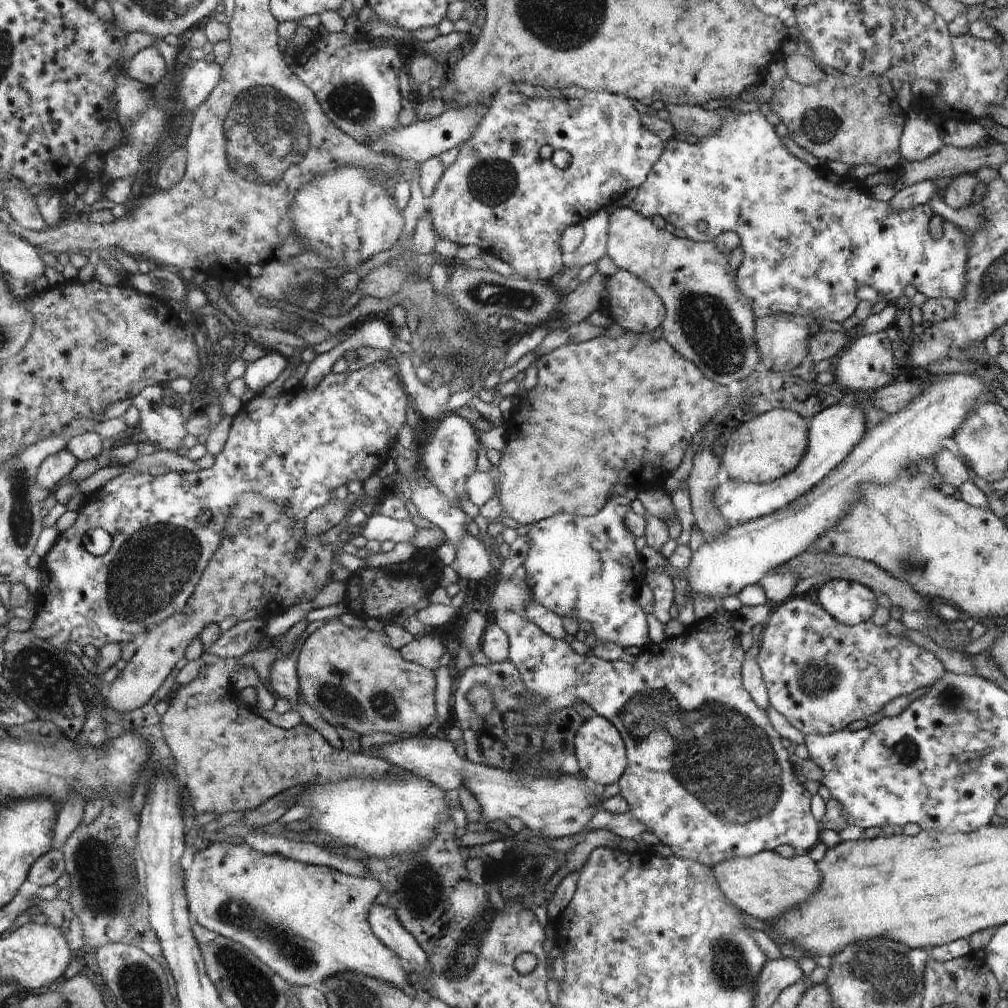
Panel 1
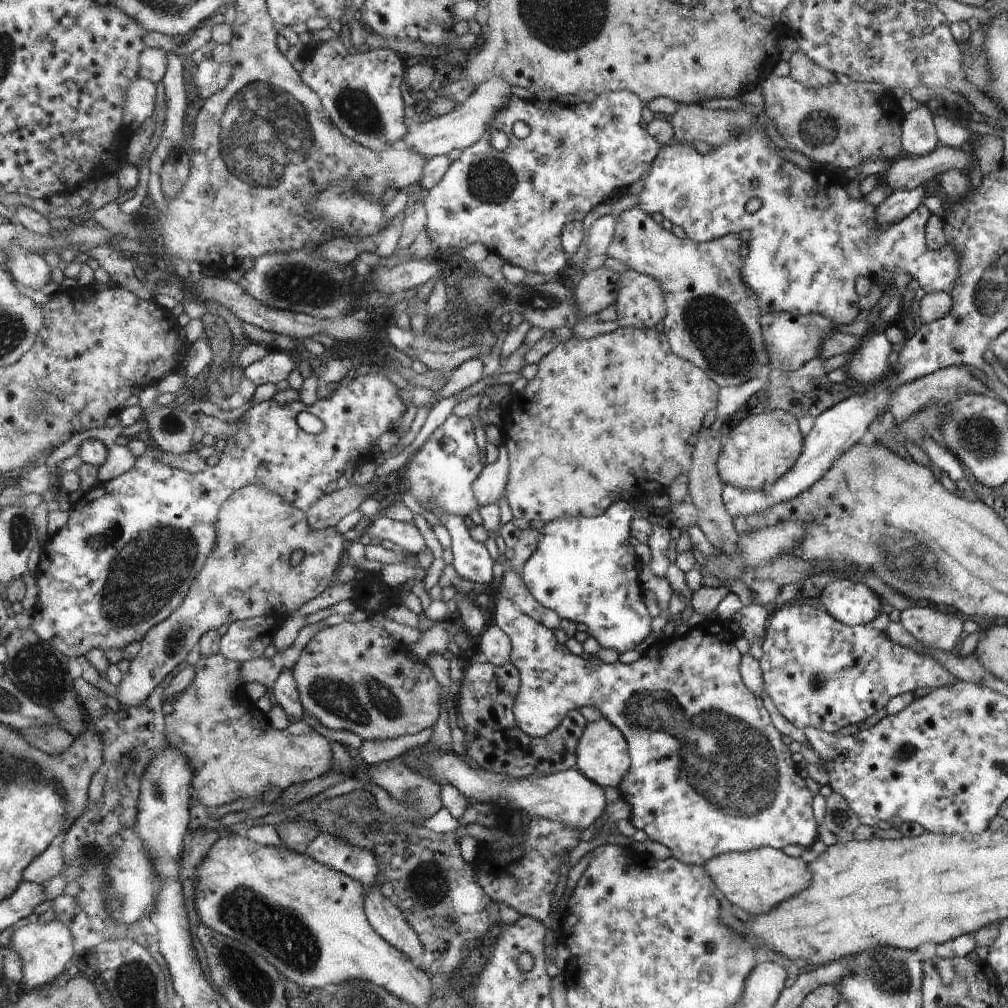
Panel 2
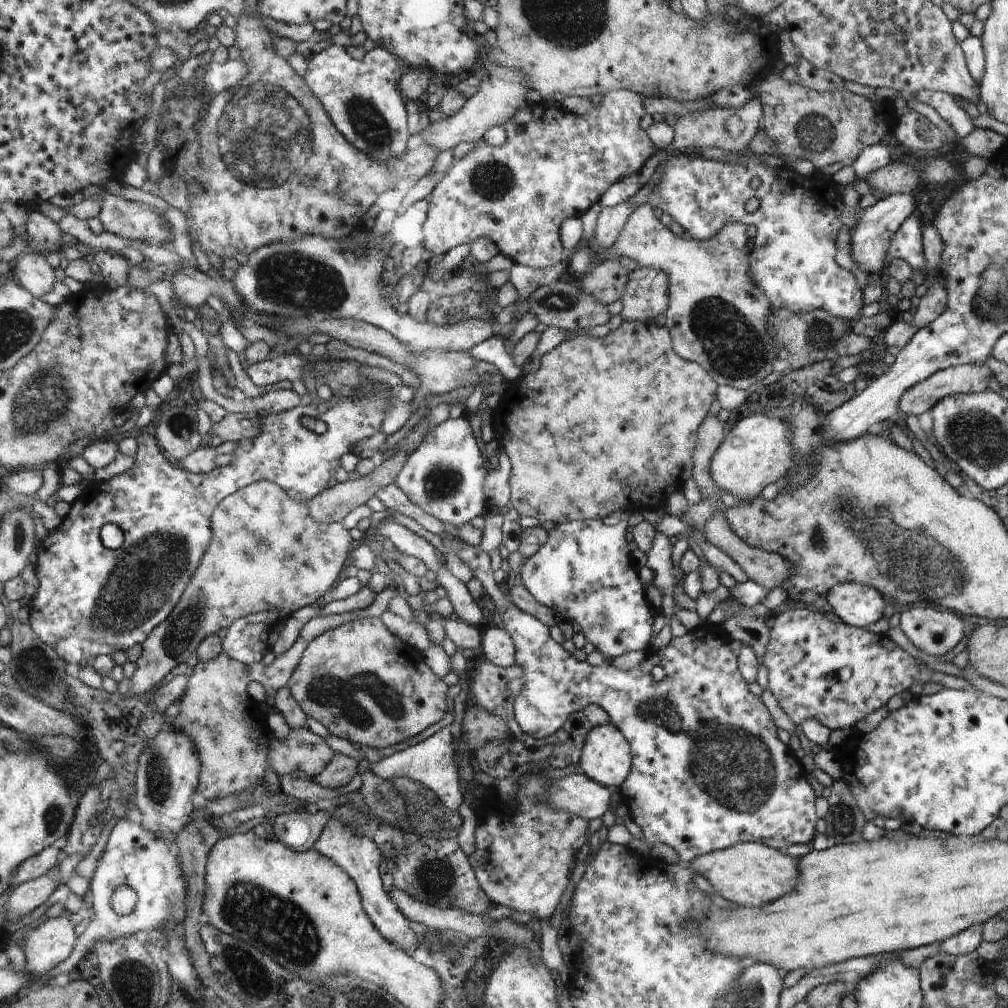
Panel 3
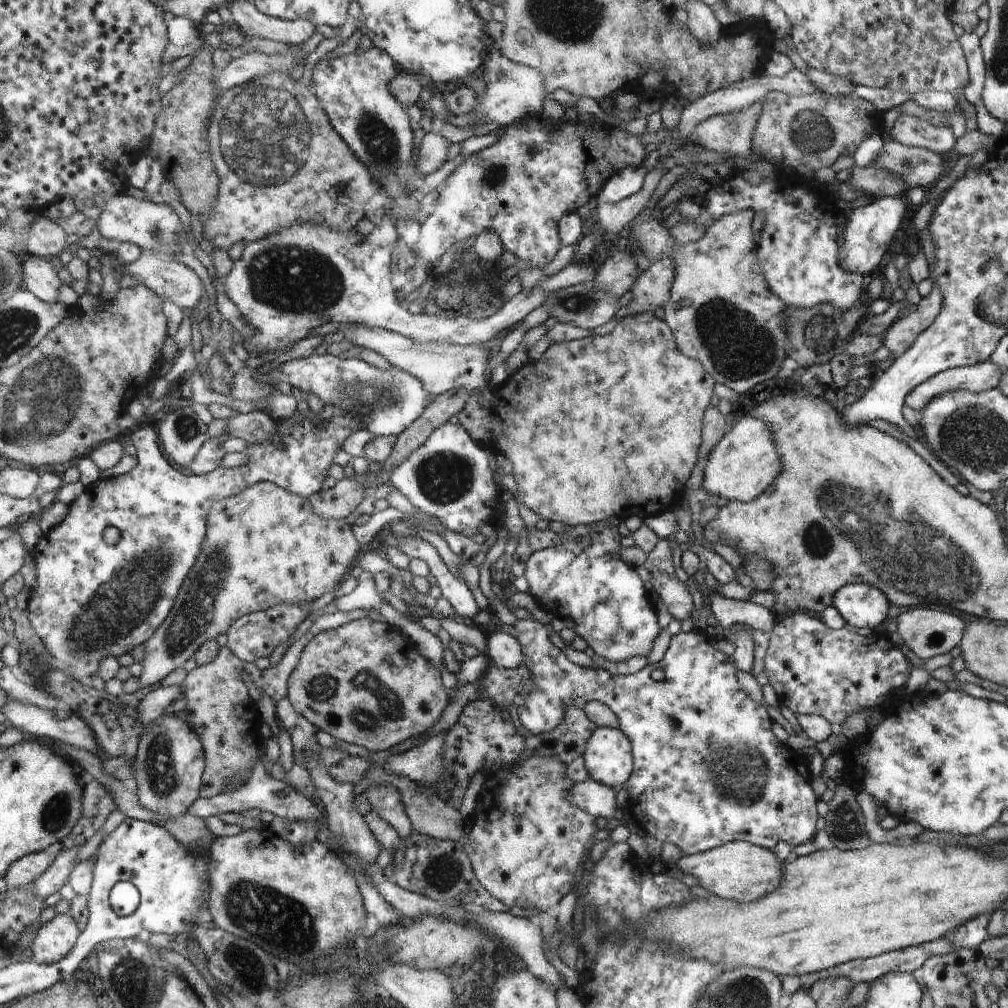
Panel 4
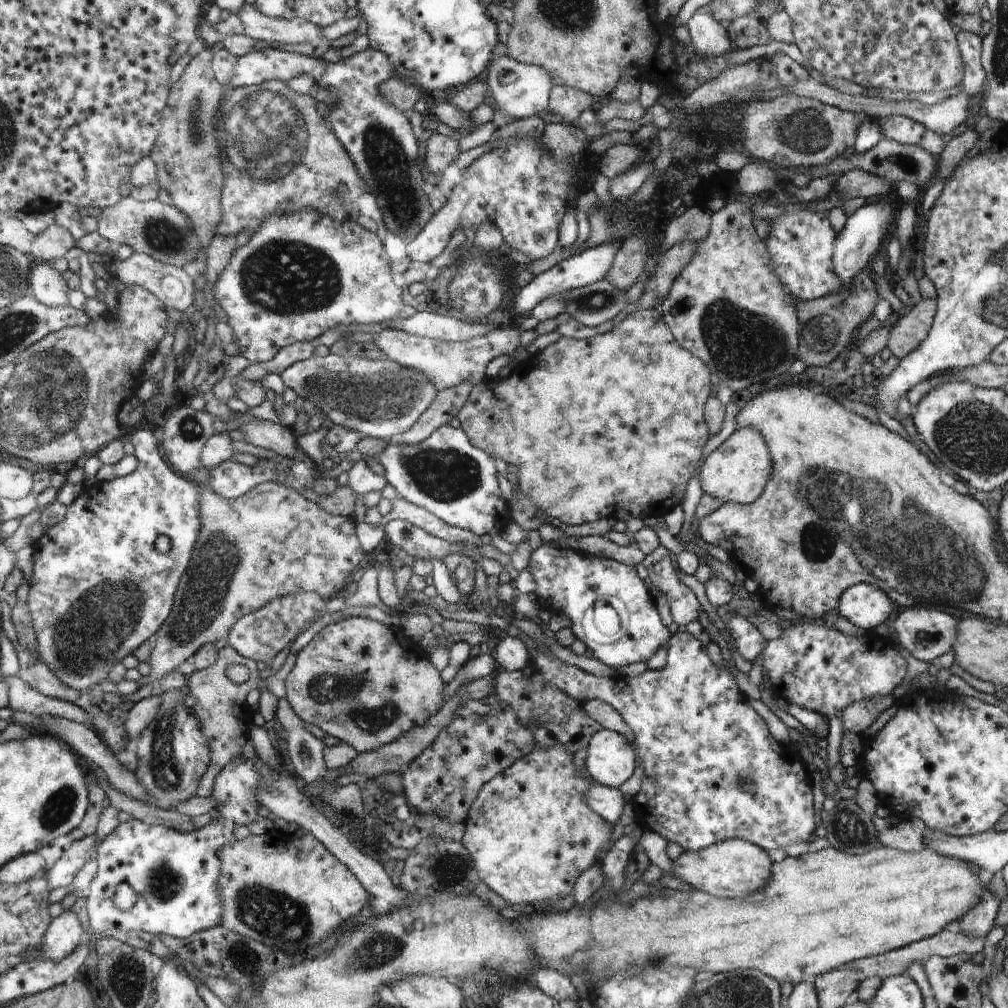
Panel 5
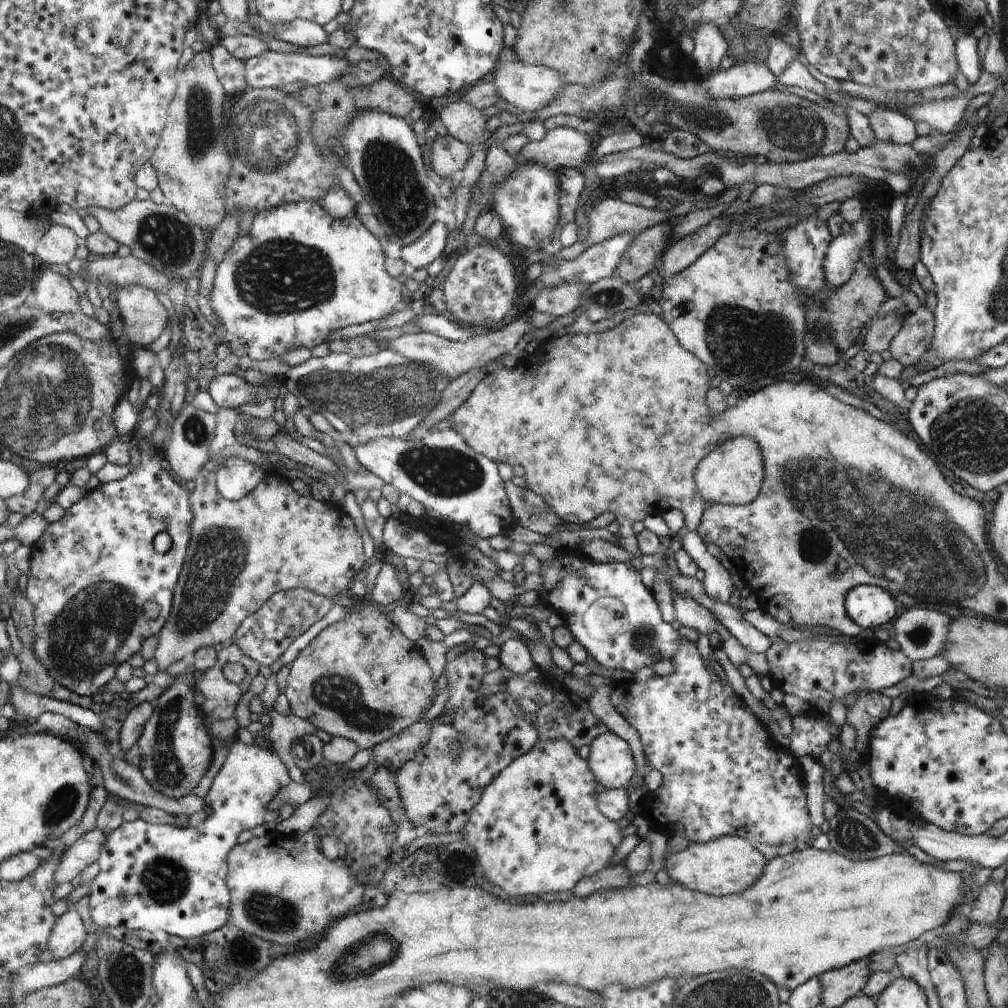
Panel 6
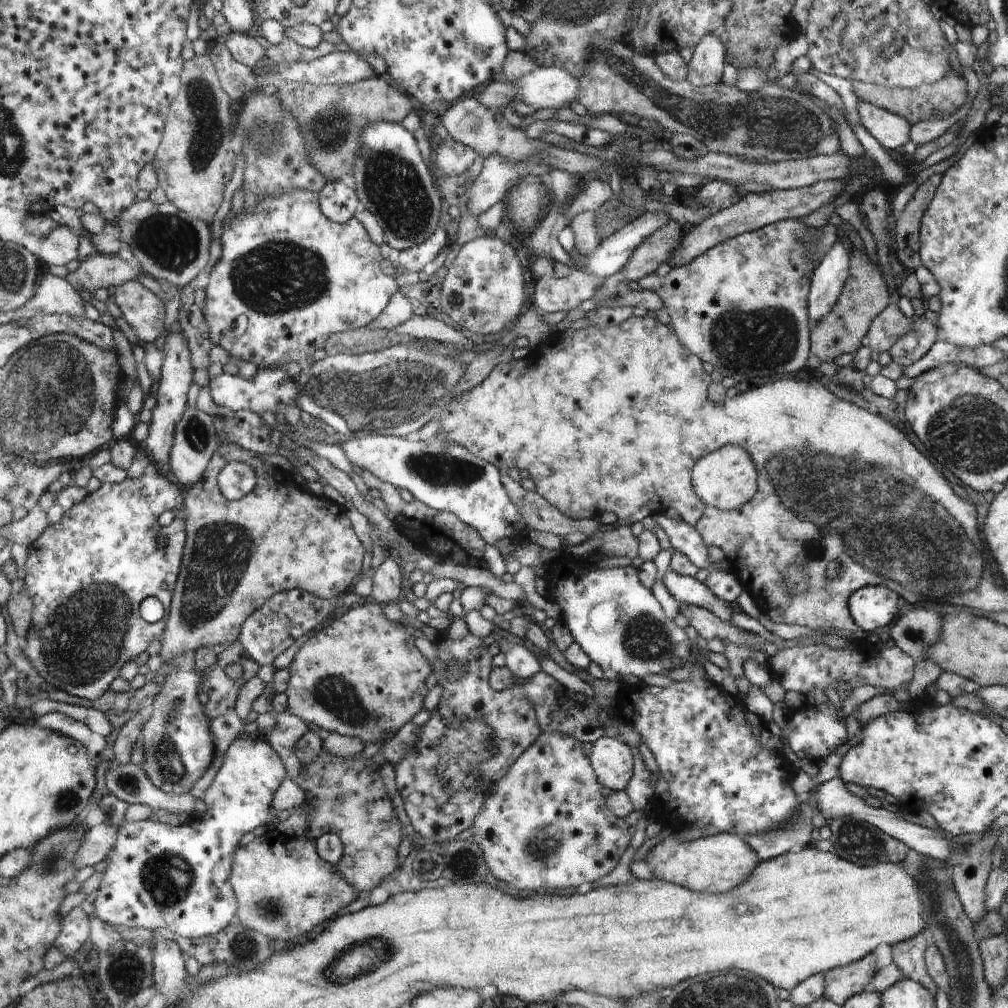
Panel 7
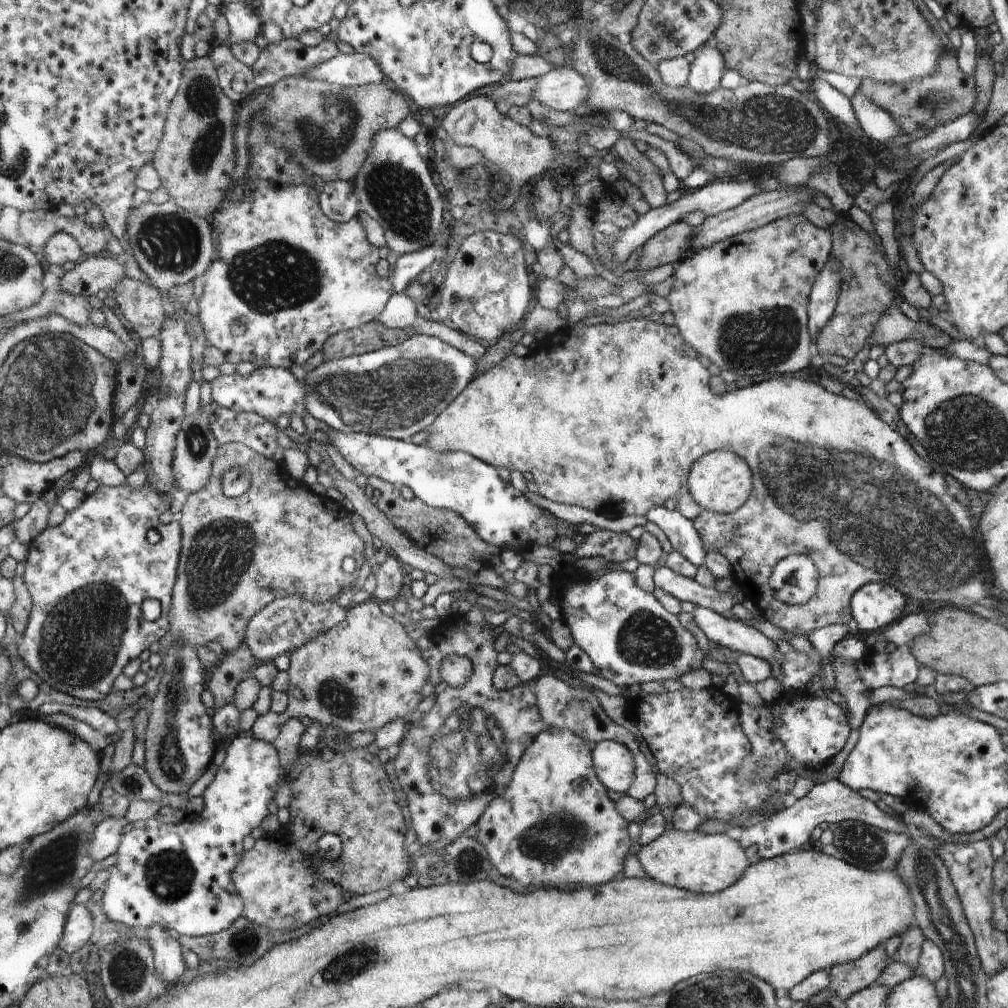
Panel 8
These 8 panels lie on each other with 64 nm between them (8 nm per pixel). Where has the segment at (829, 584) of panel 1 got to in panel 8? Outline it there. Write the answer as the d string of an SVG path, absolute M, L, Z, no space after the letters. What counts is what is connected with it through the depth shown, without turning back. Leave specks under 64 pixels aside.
M868 583L852 598L852 616L858 631L874 632L900 618L906 597L886 583Z

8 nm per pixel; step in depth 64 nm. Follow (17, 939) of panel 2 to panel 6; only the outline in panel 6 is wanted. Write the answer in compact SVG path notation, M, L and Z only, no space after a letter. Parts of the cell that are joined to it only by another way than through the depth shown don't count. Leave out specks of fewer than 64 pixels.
M71 908L66 914L58 918L51 940L51 950L57 958L67 959L82 952L82 946L88 938L88 928L80 911Z

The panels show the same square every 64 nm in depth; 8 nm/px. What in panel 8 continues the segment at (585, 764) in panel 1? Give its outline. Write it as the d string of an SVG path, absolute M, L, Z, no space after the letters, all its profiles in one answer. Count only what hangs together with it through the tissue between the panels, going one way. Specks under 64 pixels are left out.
M600 741L592 750L595 773L608 790L626 794L635 782L635 757L616 741Z

